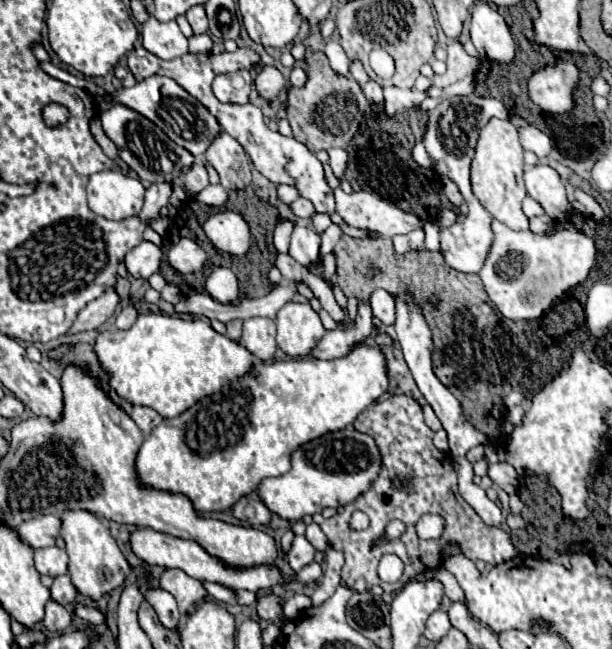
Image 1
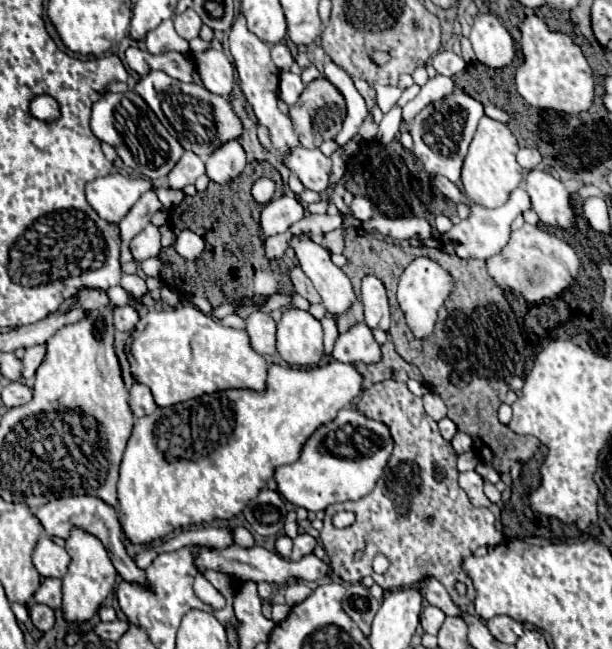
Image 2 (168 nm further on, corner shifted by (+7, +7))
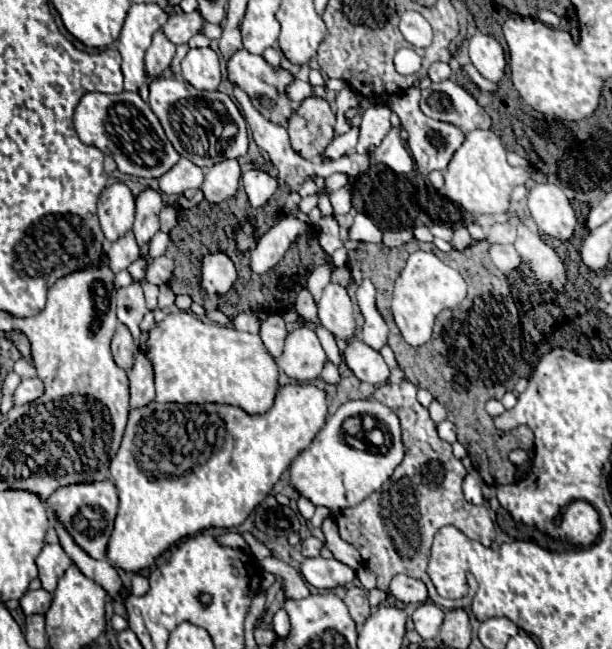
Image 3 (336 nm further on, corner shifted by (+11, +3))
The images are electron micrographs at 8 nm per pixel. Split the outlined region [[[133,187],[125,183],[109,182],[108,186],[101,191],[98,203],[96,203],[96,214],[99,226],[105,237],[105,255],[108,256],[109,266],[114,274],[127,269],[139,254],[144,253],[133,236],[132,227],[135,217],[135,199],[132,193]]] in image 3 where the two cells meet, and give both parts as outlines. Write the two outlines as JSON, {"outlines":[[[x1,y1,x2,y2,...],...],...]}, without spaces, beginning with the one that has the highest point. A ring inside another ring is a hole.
{"outlines":[[[109,182,101,191,96,214,105,243,116,242,132,230,135,217,133,187,125,183]],[[132,230,118,241,105,245,105,255,108,256,109,266,114,274,127,269,142,253,144,253,144,249,137,244]]]}

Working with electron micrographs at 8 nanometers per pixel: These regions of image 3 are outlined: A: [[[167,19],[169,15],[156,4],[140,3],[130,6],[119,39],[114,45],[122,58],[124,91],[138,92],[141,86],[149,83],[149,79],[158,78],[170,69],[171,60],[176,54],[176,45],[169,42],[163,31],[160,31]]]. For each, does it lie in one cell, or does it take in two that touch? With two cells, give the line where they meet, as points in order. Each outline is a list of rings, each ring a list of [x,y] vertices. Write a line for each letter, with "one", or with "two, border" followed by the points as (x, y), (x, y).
A: two, border (159, 30), (152, 35), (150, 44), (146, 48), (143, 57), (145, 72), (149, 78)

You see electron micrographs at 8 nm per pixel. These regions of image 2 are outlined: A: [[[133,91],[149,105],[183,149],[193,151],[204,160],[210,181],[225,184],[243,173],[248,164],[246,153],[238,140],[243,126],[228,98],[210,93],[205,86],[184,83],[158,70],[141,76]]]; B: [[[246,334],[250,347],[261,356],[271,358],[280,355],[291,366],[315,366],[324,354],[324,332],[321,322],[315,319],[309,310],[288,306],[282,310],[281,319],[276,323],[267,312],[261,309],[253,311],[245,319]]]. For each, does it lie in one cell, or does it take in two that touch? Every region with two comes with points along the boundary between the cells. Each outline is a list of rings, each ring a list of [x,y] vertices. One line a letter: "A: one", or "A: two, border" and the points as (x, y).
A: two, border (237, 139), (230, 138), (223, 142), (205, 160)
B: two, border (276, 323), (275, 338), (276, 353)

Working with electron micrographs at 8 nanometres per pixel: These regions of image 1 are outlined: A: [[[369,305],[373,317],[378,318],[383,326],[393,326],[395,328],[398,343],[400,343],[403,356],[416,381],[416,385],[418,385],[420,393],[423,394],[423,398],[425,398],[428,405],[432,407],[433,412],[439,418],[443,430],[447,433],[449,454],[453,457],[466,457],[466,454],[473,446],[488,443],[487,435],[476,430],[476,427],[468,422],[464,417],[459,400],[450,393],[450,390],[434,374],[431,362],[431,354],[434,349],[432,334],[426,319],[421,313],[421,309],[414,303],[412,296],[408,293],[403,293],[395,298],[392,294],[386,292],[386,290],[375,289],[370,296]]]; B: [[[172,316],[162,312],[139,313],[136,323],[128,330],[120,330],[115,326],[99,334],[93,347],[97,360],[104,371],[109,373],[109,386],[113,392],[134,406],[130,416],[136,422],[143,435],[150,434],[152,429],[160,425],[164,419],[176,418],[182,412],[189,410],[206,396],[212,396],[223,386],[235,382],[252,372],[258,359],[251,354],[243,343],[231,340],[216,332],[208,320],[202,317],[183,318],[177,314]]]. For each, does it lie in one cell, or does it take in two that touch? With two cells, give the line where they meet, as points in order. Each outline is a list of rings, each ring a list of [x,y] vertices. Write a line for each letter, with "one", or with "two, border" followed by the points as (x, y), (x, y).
A: two, border (396, 298), (394, 301), (395, 319), (393, 325)
B: two, border (134, 407), (137, 404), (147, 405), (165, 418)

